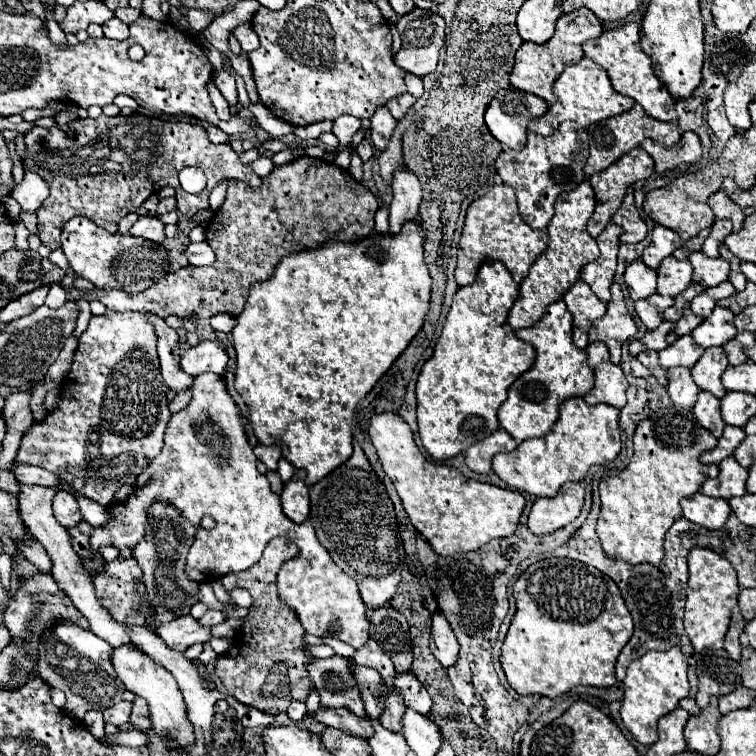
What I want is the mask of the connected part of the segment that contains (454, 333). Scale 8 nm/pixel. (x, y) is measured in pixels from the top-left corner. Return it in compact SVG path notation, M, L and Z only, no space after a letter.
M485 260L481 264L473 284L463 286L455 292L453 304L449 308L443 332L435 344L431 358L425 362L417 378L417 424L419 436L433 460L447 460L465 452L471 444L483 440L485 436L499 430L497 410L507 398L507 388L533 366L535 350L531 344L517 340L513 328L509 328L507 314L517 300L519 284L511 278L501 262Z

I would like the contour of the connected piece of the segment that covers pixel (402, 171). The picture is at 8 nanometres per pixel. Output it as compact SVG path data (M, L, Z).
M405 166L393 172L393 202L389 214L389 232L397 234L403 222L417 218L419 202L421 202L421 182L419 178Z

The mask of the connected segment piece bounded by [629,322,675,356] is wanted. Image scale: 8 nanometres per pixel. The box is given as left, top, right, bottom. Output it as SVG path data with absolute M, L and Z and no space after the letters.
M661 322L661 326L659 326L657 330L645 332L641 338L633 340L633 342L629 344L629 352L631 352L633 356L637 356L641 350L657 350L657 352L659 352L659 350L667 348L665 336L667 336L673 328L675 328L673 322Z

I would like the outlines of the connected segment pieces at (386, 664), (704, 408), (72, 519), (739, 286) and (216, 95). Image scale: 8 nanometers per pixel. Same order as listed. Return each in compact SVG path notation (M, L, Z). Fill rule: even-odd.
M369 638L361 648L355 650L353 660L355 660L357 664L361 664L361 666L375 668L385 682L391 682L391 680L395 678L395 668L393 668L391 658L389 658L389 656L377 646L377 642L371 640L371 638Z
M705 390L699 392L699 400L693 406L693 414L695 414L697 422L705 430L709 430L715 438L719 438L723 434L725 422L719 414L719 398L715 398L711 392L705 392Z
M59 490L55 494L55 500L53 500L53 512L55 512L55 518L65 526L65 528L71 528L75 526L79 520L81 520L81 512L79 512L79 504L77 504L77 498L65 490Z
M721 244L721 248L719 248L719 254L721 254L721 258L725 258L729 264L731 264L731 272L729 272L729 282L735 286L735 290L745 290L745 284L747 284L747 280L745 280L745 276L741 274L741 270L739 270L739 262L741 260L737 260L723 244Z
M211 78L211 82L209 82L209 96L211 96L213 106L217 108L217 116L219 116L221 120L229 120L229 118L231 118L231 112L229 112L229 102L225 100L225 96L221 96L221 92L219 92L219 88L215 86L213 78Z

